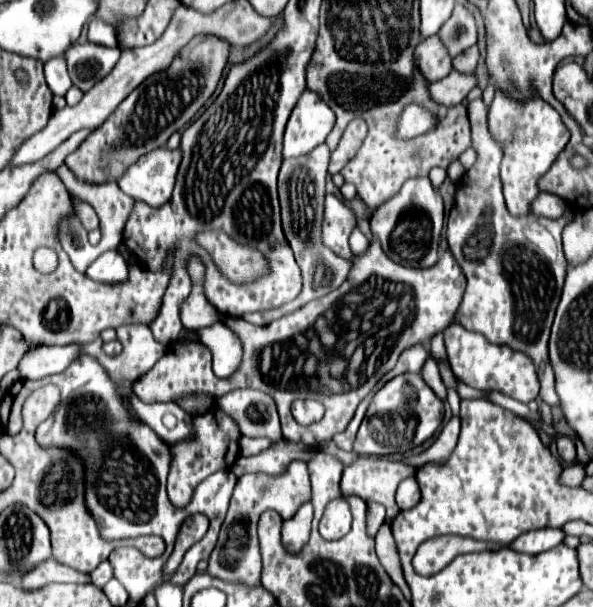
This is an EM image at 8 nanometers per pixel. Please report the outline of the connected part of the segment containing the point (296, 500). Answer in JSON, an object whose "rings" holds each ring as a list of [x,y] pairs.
{"rings":[[[292,460],[286,472],[276,474],[276,476],[256,472],[256,474],[244,474],[242,478],[238,478],[226,520],[220,530],[218,544],[210,554],[206,572],[224,582],[260,586],[262,556],[260,556],[260,546],[258,546],[258,536],[256,536],[256,524],[258,524],[260,514],[264,510],[276,510],[284,520],[290,520],[298,512],[298,508],[306,504],[308,500],[310,500],[310,478],[308,478],[306,462],[302,460]]]}

